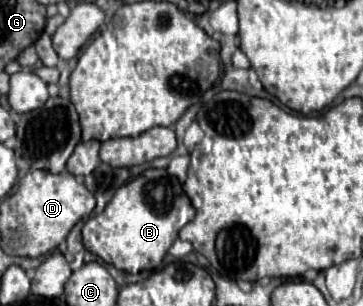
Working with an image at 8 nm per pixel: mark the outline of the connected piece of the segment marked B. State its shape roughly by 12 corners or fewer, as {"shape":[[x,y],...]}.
{"shape":[[147,169],[83,225],[105,263],[153,271],[195,211]]}

